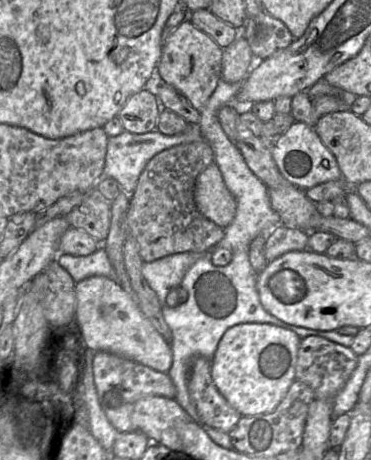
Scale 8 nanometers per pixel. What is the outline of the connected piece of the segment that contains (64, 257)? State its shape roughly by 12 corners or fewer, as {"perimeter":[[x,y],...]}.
{"perimeter":[[102,246],[86,256],[59,253],[56,260],[75,283],[91,276],[115,280]]}

